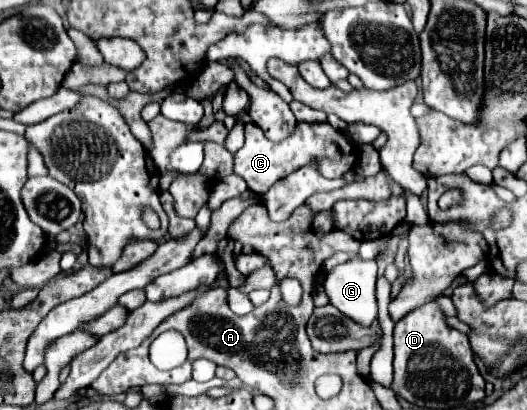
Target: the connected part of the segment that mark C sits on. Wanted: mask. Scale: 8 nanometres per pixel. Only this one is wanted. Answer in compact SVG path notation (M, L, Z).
M246 124L246 142L244 146L234 154L234 174L242 176L248 184L248 188L256 194L268 192L268 188L278 182L280 178L292 174L294 170L318 162L320 164L320 174L324 178L342 178L344 172L354 168L356 162L356 150L348 138L334 130L330 124L298 124L296 132L286 138L284 142L270 142L264 138L264 132L256 124Z

